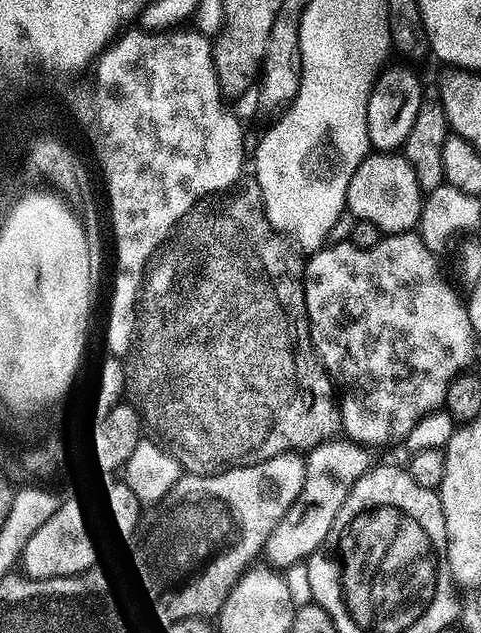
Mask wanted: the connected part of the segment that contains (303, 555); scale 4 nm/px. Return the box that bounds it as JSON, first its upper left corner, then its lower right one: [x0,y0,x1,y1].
[264,436,375,568]

